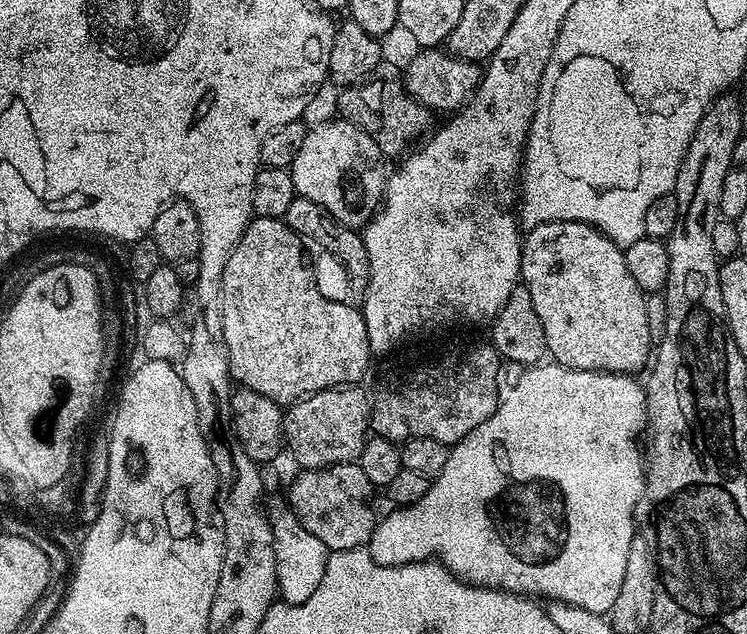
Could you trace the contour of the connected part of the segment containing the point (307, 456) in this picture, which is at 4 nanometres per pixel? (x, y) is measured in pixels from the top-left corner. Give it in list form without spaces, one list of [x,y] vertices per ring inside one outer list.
[[[341,386],[313,392],[297,400],[284,412],[284,439],[286,452],[296,459],[296,468],[329,468],[335,464],[351,464],[359,461],[362,446],[370,435],[370,396],[360,386]]]

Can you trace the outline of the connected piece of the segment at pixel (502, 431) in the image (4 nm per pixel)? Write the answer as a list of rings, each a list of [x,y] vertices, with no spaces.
[[[541,362],[535,366],[529,367],[516,380],[516,385],[512,389],[503,393],[502,399],[497,403],[494,414],[490,414],[490,418],[486,418],[486,422],[482,422],[482,426],[478,426],[474,430],[470,430],[470,434],[466,434],[466,438],[462,438],[457,444],[451,445],[446,462],[442,466],[440,475],[435,477],[429,483],[426,494],[422,494],[422,498],[417,504],[406,504],[397,507],[396,512],[392,512],[389,516],[381,515],[379,517],[376,529],[372,532],[372,538],[366,545],[366,550],[374,558],[376,564],[385,564],[386,566],[398,566],[399,564],[419,564],[428,562],[435,558],[444,567],[449,568],[454,576],[460,580],[470,584],[478,584],[481,588],[499,588],[502,592],[511,592],[519,594],[525,598],[540,598],[536,596],[545,596],[545,601],[551,602],[561,600],[567,604],[578,606],[582,610],[590,610],[601,614],[611,613],[614,606],[614,598],[618,598],[618,590],[622,586],[622,573],[626,570],[626,553],[631,550],[634,537],[632,537],[632,528],[634,532],[634,521],[638,516],[638,505],[642,494],[644,493],[644,462],[642,459],[641,441],[636,441],[636,435],[643,433],[646,428],[648,418],[648,394],[643,383],[636,381],[637,377],[632,374],[621,374],[618,372],[587,372],[586,370],[578,370],[577,368],[566,368],[562,364],[555,362]]]

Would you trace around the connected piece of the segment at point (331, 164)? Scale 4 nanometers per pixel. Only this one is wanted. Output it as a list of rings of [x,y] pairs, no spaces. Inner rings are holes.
[[[335,119],[309,127],[290,169],[292,181],[297,196],[318,202],[337,222],[360,230],[375,216],[383,201],[386,172],[380,169],[382,157],[374,138],[348,120]]]

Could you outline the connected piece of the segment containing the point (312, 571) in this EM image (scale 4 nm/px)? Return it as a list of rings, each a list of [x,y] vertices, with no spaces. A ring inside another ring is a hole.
[[[272,498],[267,501],[266,515],[272,528],[272,545],[276,555],[276,587],[284,598],[303,598],[318,590],[322,574],[326,574],[326,562],[330,555],[328,547],[320,539],[314,538],[310,530],[300,524],[292,505],[284,498]]]

